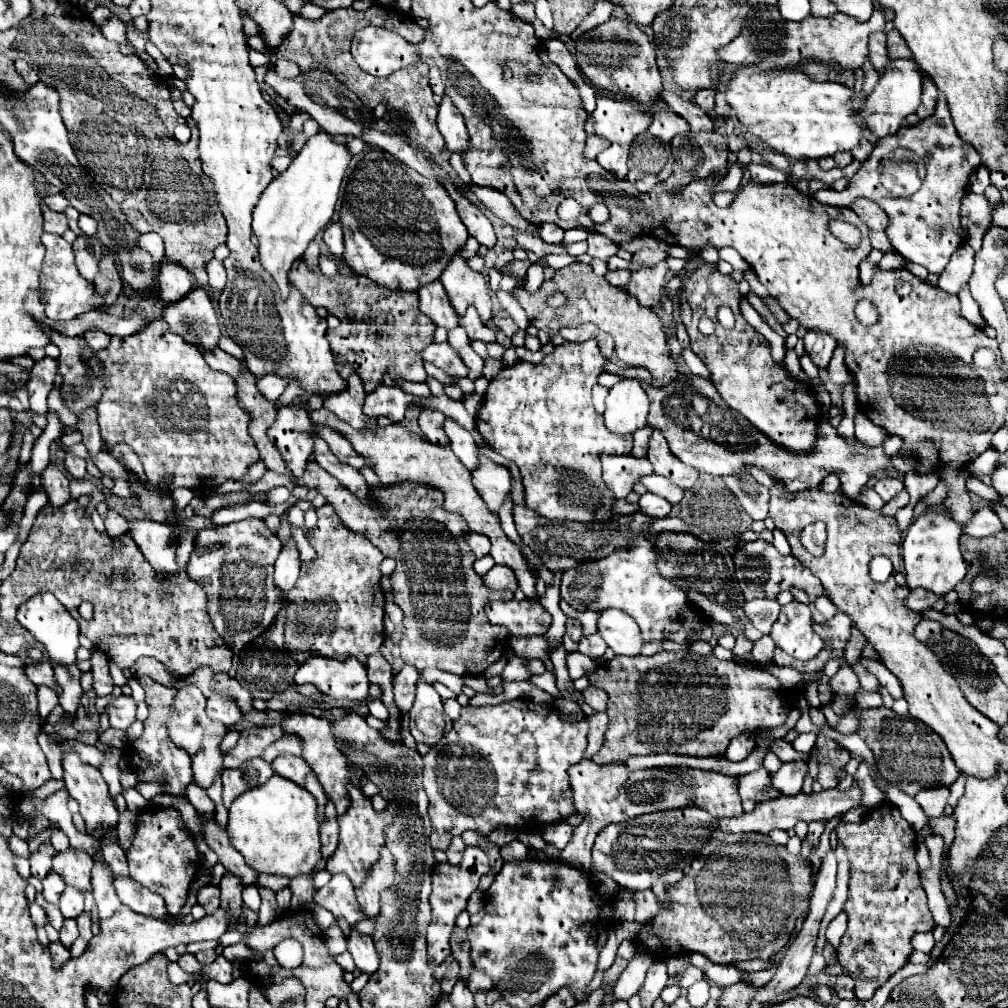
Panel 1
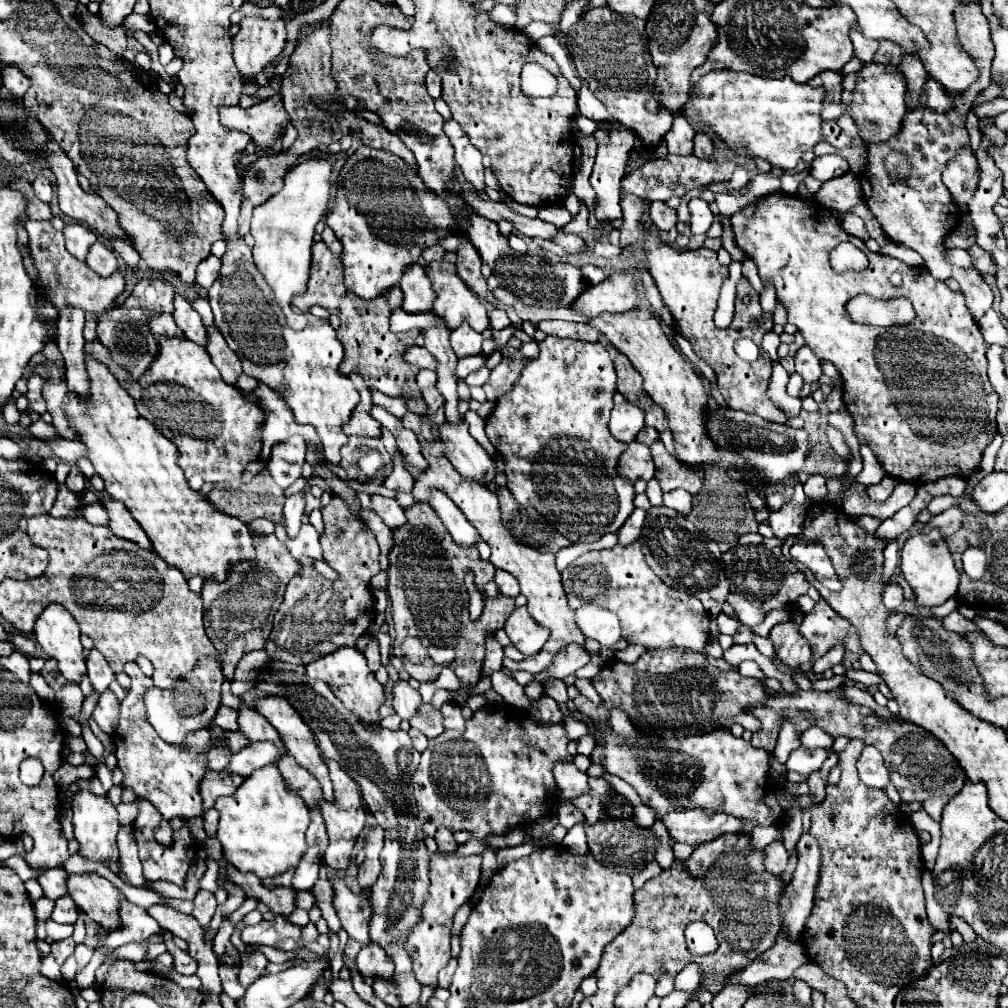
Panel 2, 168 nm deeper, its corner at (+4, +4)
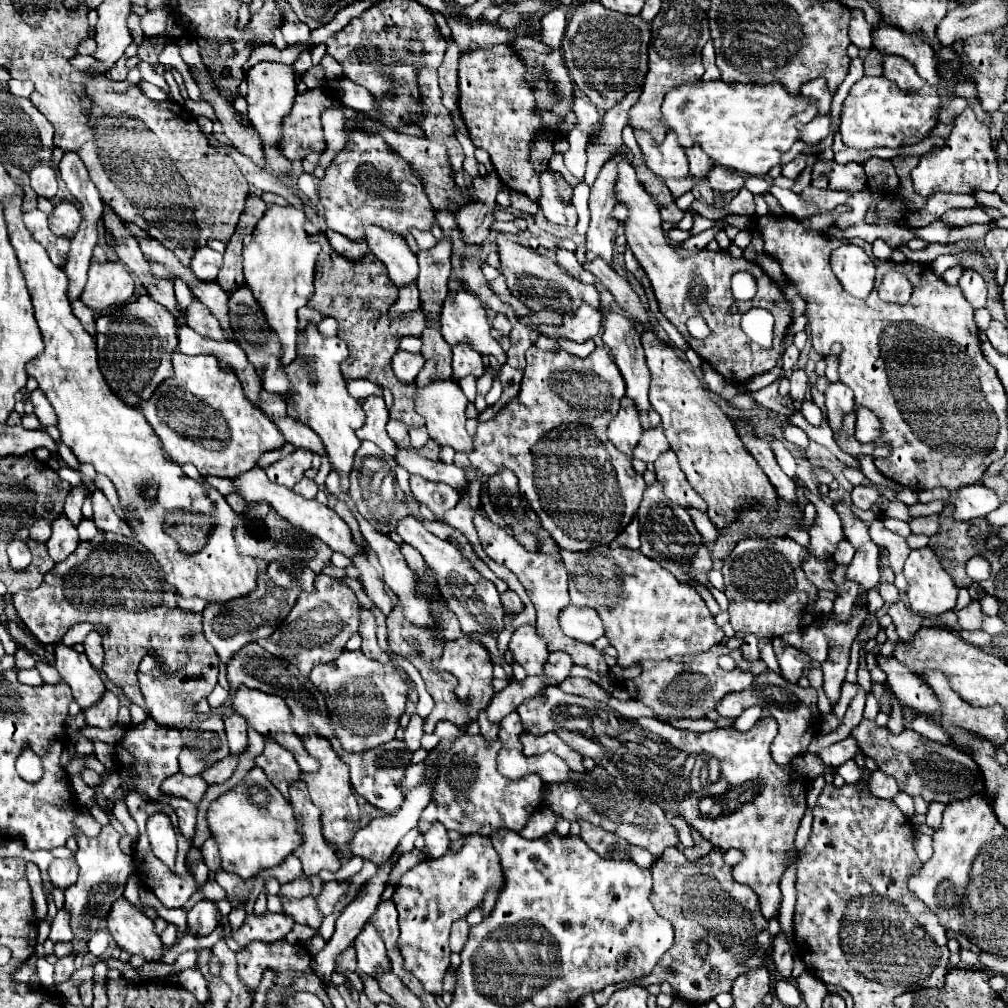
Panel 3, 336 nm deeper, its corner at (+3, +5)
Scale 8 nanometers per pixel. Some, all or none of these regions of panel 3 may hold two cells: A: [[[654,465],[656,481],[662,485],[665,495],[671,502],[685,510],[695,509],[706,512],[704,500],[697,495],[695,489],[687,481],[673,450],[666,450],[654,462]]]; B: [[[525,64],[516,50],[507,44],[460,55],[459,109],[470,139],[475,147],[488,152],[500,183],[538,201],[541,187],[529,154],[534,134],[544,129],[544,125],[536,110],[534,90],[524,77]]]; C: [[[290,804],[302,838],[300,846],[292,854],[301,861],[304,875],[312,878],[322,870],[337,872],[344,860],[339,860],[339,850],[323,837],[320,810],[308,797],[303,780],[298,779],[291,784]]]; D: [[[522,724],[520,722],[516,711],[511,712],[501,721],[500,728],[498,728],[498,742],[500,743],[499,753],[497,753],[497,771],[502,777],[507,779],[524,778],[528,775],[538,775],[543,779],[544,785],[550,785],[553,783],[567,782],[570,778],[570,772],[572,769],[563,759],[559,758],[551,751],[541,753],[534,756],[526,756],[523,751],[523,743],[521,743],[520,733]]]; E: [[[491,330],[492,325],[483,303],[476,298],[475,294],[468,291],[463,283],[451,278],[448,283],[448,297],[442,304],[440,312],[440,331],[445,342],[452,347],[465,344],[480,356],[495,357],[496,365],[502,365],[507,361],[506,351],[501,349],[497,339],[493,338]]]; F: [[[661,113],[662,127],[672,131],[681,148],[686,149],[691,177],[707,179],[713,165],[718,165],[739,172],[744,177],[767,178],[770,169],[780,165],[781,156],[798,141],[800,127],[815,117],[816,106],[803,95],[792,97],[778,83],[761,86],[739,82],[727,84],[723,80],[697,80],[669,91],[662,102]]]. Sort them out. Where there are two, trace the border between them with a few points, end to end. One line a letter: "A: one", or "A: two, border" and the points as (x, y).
A: one
B: one
C: one
D: one
E: one
F: two, border (686, 149), (696, 144), (714, 164)

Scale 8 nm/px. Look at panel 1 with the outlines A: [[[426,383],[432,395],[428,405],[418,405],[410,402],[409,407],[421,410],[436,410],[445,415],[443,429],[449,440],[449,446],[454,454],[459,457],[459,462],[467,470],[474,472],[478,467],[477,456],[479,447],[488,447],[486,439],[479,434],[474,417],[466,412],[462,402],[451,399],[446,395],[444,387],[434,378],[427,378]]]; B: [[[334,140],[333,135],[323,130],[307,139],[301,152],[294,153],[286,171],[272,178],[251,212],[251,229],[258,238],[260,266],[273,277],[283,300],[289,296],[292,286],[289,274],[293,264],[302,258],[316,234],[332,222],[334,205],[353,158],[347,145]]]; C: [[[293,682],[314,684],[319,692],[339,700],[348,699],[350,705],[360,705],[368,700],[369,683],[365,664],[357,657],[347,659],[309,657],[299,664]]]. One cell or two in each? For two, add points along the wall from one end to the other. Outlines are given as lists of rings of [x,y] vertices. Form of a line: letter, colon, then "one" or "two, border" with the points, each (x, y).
A: two, border (445, 417), (449, 416), (458, 422), (472, 436), (478, 448)
B: one
C: one

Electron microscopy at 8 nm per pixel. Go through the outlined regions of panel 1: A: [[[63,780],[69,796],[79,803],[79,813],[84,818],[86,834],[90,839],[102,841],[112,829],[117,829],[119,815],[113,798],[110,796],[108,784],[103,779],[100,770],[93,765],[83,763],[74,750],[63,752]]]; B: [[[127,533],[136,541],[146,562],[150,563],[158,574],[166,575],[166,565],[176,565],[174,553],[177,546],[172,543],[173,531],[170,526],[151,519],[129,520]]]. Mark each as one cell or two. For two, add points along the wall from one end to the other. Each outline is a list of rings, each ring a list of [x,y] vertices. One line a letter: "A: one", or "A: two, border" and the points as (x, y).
A: one
B: one

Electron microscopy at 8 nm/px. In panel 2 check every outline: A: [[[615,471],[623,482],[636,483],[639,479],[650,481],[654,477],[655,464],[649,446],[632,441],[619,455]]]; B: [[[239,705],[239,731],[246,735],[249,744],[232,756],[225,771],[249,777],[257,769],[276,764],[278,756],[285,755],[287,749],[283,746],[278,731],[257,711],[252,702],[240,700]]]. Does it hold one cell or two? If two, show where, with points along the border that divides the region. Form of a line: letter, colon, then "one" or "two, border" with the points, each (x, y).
A: one
B: two, border (249, 744), (260, 740), (271, 740), (280, 749), (280, 754)

